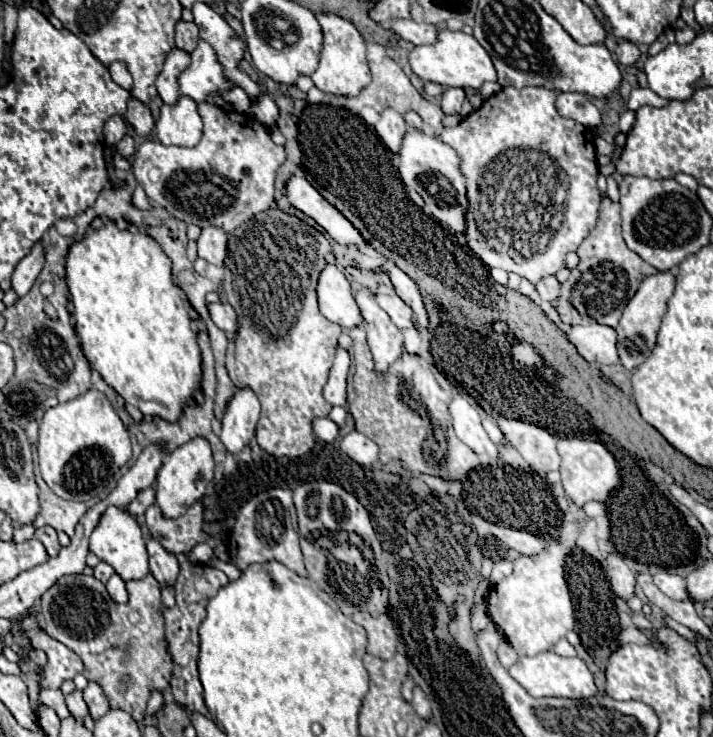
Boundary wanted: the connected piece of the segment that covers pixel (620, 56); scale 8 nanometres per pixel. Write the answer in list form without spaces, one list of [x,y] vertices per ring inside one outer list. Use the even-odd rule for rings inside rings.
[[[621,40],[617,44],[615,56],[623,66],[633,66],[639,60],[639,48],[637,48],[637,44],[633,44],[629,40]]]

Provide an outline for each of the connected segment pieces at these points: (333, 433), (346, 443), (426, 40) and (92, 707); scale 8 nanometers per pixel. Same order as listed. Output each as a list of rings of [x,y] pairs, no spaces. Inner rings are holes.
[[[329,418],[313,420],[313,430],[321,442],[335,442],[339,438],[339,426]]]
[[[353,430],[339,440],[339,448],[357,464],[373,464],[377,460],[377,444],[365,434]]]
[[[397,18],[389,26],[391,32],[395,32],[399,38],[419,46],[419,44],[433,44],[437,40],[437,28],[433,24],[415,22],[411,18]]]
[[[89,680],[87,688],[83,690],[83,698],[85,698],[87,706],[89,706],[89,712],[91,712],[93,720],[97,720],[101,714],[105,714],[109,710],[109,700],[107,700],[103,688],[97,682]]]

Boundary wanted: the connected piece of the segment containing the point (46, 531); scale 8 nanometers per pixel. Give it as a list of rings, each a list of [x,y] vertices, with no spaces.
[[[43,526],[43,528],[37,528],[35,532],[35,538],[45,546],[47,554],[53,558],[59,554],[61,546],[59,546],[59,540],[57,540],[57,532],[51,528],[51,526]]]

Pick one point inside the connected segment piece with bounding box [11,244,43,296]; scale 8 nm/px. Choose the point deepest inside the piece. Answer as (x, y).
(26, 272)

